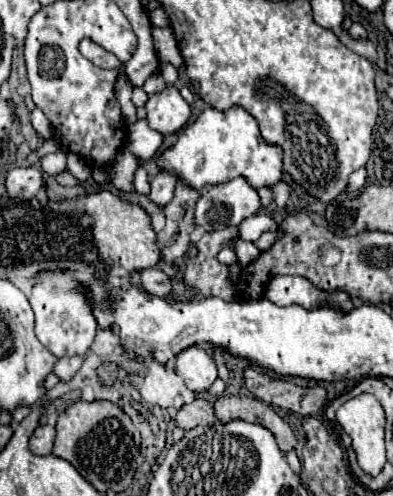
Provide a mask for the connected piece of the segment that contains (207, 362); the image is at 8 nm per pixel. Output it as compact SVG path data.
M192 345L176 355L176 373L184 379L186 387L196 393L208 391L218 377L212 355L208 355L208 351L200 345Z

